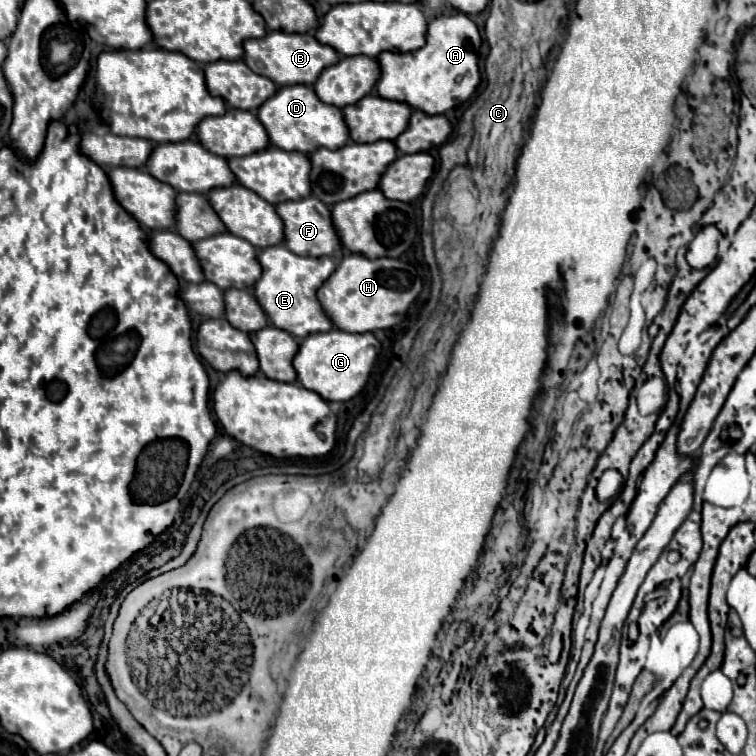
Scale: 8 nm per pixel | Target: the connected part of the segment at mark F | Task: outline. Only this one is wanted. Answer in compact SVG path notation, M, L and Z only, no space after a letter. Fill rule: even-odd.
M305 197L299 201L283 201L275 205L277 215L283 219L285 225L285 245L295 255L333 255L341 245L337 243L337 235L333 235L333 225L329 223L329 207L323 205L319 199Z

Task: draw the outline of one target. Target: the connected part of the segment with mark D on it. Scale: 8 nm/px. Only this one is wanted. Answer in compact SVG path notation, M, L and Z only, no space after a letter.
M309 85L279 87L279 91L259 107L257 119L267 129L271 145L275 145L283 151L309 153L309 151L315 151L317 147L337 149L349 141L349 131L345 127L341 109L321 103L315 95L313 87L309 87Z

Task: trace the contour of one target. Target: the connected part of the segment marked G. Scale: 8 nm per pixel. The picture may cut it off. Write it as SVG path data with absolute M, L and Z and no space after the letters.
M331 329L327 333L311 333L299 343L299 351L293 357L293 367L297 371L297 381L319 393L325 401L349 401L367 383L371 367L377 359L379 341L373 333L347 333L341 329Z

